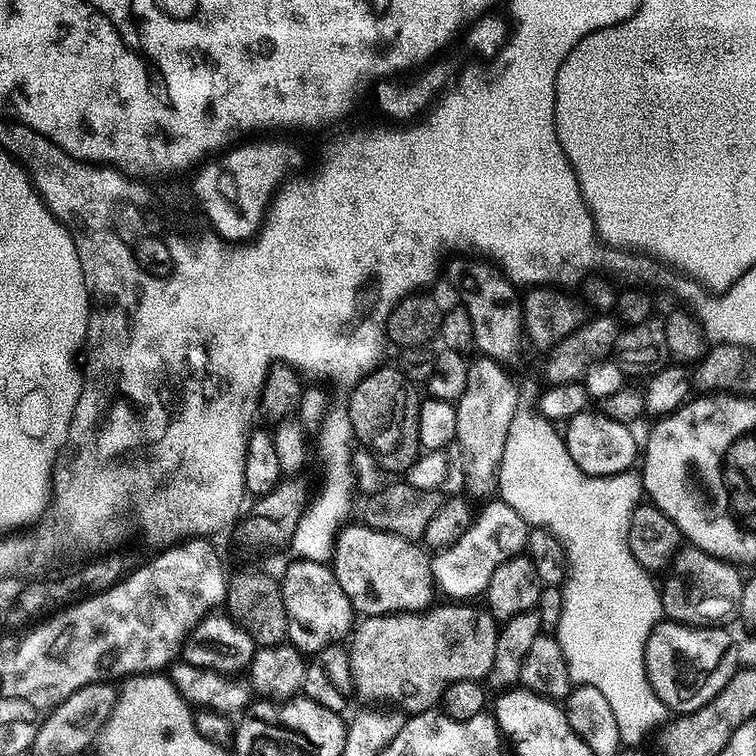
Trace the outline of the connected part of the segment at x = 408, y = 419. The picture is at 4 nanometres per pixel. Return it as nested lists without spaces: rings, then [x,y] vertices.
[[[396,366],[375,368],[351,389],[350,419],[355,439],[359,443],[361,440],[388,472],[407,473],[422,455],[418,438],[418,410],[422,396],[416,392],[419,392],[417,385],[407,380]]]

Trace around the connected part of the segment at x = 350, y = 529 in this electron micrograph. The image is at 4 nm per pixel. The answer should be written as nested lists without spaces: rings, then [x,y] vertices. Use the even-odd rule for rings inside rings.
[[[363,522],[351,523],[337,537],[334,571],[338,586],[342,586],[352,604],[353,613],[361,617],[422,612],[433,607],[430,556],[415,540],[379,532]]]

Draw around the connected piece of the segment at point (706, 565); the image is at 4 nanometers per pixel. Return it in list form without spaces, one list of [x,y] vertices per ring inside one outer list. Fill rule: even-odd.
[[[691,546],[681,547],[670,565],[670,571],[663,577],[660,588],[660,601],[664,607],[664,616],[669,621],[693,626],[720,626],[739,613],[739,599],[745,577],[740,576],[737,565],[719,560]]]

